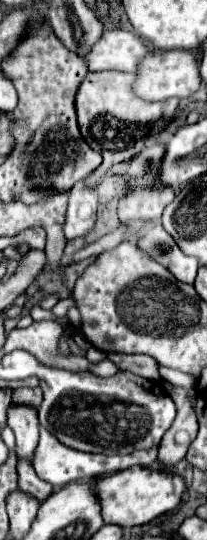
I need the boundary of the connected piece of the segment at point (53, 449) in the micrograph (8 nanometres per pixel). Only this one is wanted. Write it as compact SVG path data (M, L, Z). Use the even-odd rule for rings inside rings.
M40 429L40 443L34 451L34 469L38 473L38 477L42 477L44 481L48 481L54 487L64 487L72 481L82 481L82 479L94 479L106 473L114 473L114 471L124 471L130 469L134 465L138 467L150 467L156 461L158 455L158 445L154 445L152 449L146 451L134 451L130 455L116 455L116 457L108 457L108 455L94 455L94 453L82 453L76 449L70 449L66 445L62 445L52 433L48 433L46 429Z

